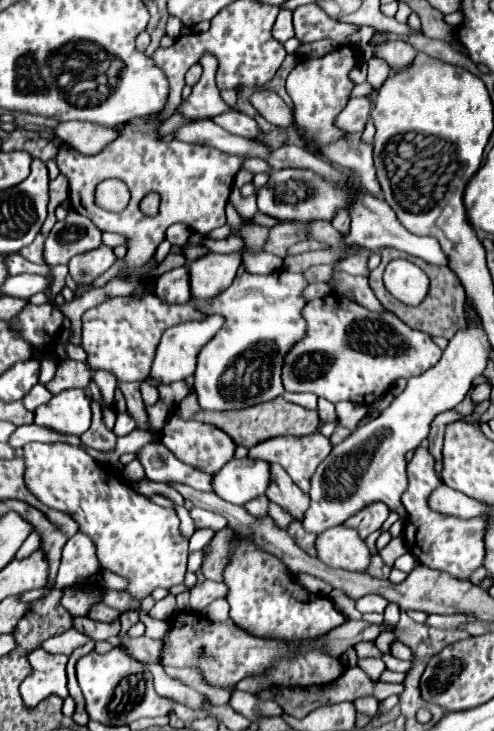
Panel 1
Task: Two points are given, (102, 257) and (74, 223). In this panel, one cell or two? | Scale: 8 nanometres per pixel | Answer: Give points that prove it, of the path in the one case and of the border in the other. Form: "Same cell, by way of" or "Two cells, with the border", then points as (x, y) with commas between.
Two cells, with the border (67, 264), (72, 257), (92, 249), (97, 249), (103, 244)

